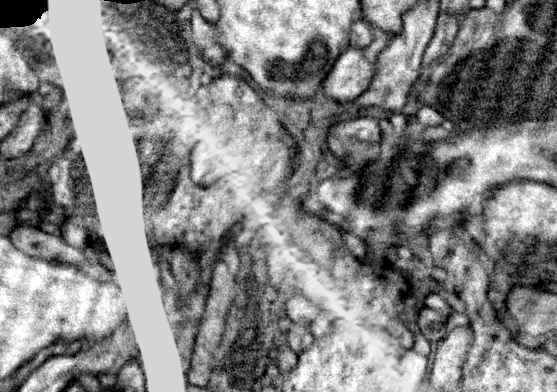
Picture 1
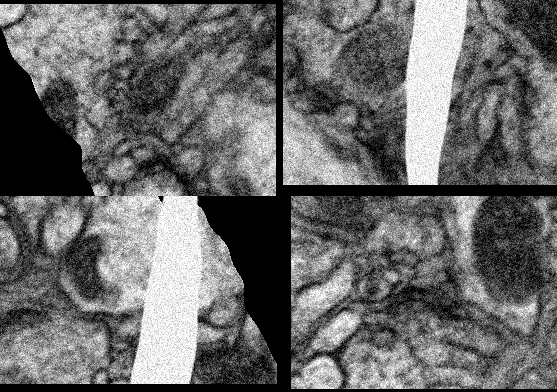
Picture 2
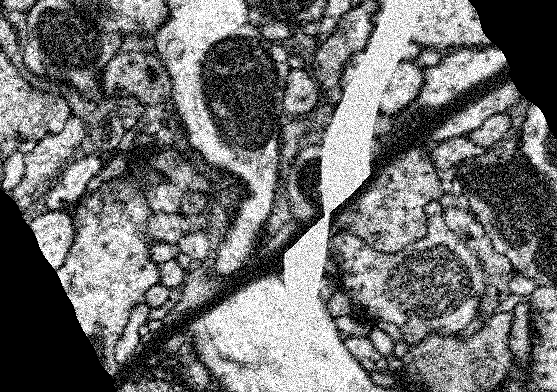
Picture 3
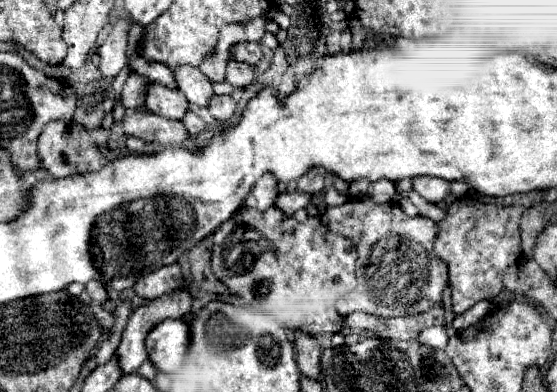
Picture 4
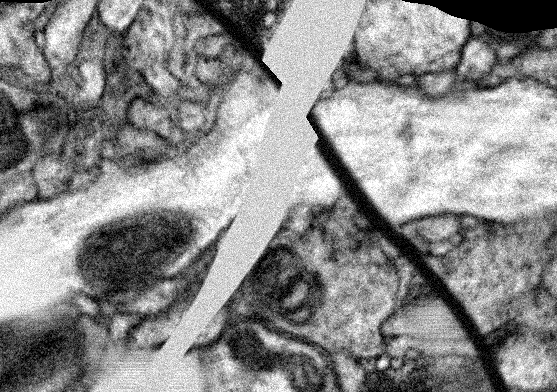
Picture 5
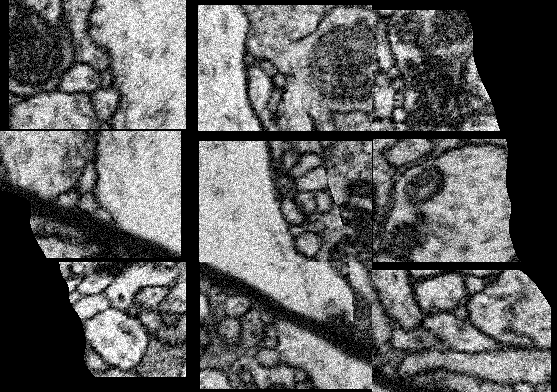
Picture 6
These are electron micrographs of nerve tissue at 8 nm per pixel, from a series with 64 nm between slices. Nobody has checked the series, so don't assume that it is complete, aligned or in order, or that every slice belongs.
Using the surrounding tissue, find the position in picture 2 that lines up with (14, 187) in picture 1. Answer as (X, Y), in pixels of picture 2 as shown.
(450, 148)

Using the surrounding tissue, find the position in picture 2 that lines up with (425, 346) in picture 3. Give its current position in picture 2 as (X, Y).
(384, 114)

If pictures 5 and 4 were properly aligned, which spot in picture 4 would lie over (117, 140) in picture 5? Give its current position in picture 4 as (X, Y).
(126, 118)

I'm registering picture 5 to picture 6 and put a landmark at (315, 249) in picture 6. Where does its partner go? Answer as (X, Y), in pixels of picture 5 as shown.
(291, 236)

